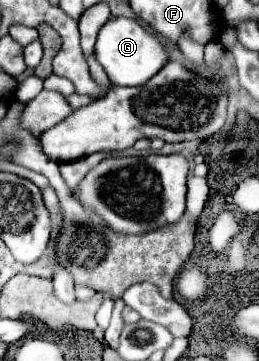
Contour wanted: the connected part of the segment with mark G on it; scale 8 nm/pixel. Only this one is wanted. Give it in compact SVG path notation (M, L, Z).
M113 17L99 31L95 45L95 59L103 65L113 85L135 87L147 83L149 77L153 77L167 63L167 53L163 45L157 41L157 37L147 33L135 19Z

